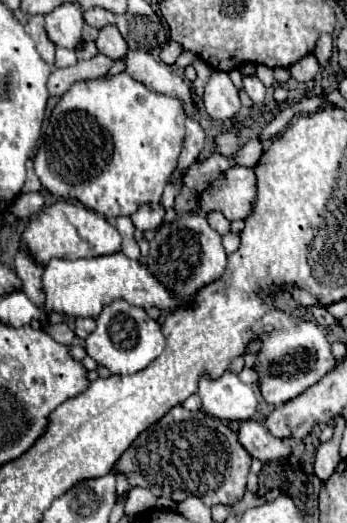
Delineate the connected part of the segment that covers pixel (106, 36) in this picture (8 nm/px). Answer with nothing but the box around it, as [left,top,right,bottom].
[95,26,127,60]

